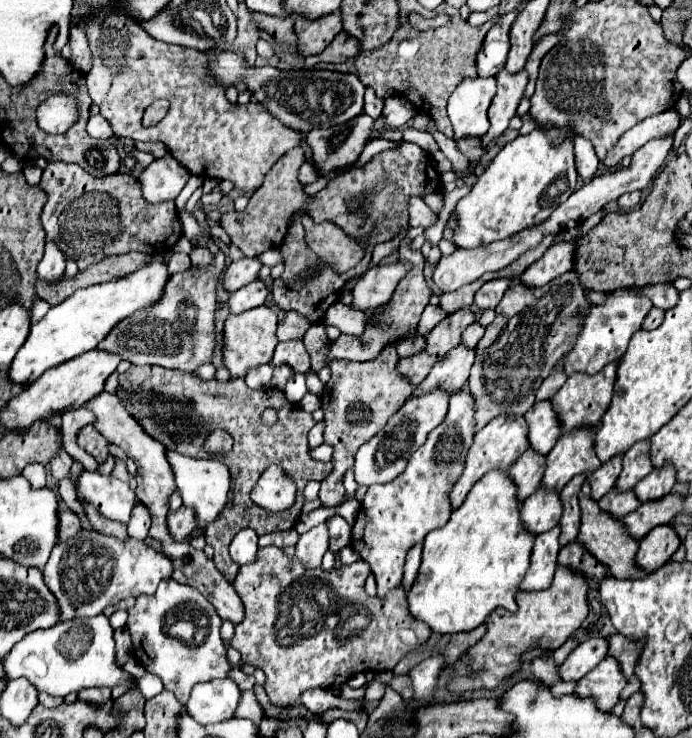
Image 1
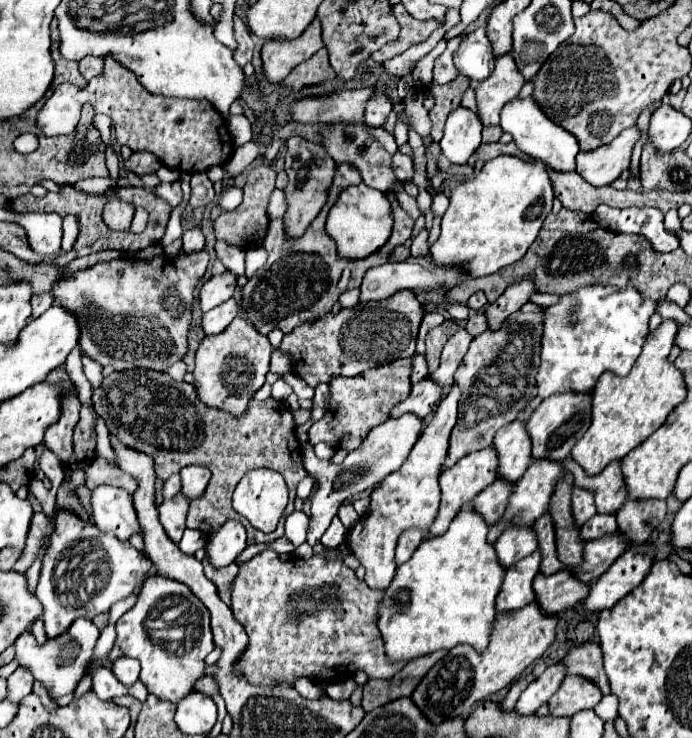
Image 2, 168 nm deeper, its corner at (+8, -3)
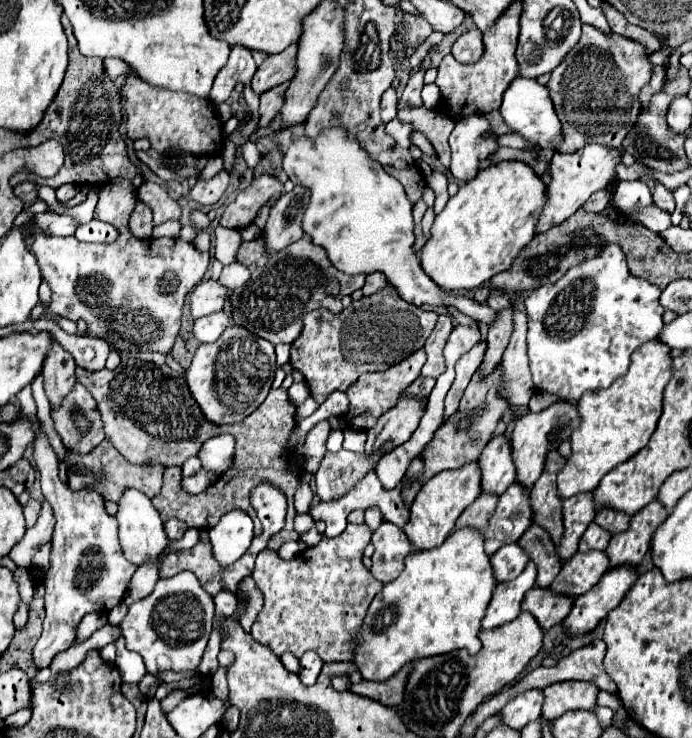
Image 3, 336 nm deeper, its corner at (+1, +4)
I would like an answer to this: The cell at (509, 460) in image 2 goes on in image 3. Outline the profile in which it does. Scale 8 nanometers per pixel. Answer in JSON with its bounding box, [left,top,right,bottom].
[479,434,517,494]

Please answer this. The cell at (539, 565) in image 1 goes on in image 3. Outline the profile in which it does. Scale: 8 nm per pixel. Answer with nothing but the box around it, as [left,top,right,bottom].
[481,562,537,628]

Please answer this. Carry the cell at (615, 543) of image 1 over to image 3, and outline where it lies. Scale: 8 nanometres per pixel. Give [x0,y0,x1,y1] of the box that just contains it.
[531,452,565,546]

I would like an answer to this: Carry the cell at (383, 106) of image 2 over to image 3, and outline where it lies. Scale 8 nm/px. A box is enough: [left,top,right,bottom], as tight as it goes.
[381,88,397,124]

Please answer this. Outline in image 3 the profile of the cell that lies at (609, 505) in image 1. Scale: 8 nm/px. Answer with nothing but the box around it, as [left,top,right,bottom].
[579,522,611,552]

